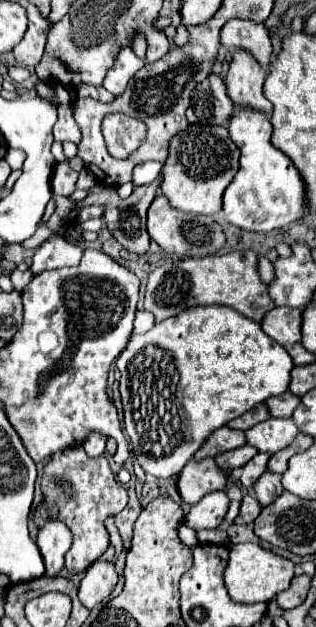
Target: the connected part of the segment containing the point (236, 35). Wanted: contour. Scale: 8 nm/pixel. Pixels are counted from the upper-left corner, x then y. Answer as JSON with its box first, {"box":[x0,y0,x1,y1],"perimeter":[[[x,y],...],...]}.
{"box":[222,18,272,68],"perimeter":[[[234,18],[222,30],[222,46],[226,50],[240,48],[240,50],[250,52],[264,68],[270,64],[270,58],[272,58],[270,36],[268,36],[266,28],[260,26],[258,22]]]}

